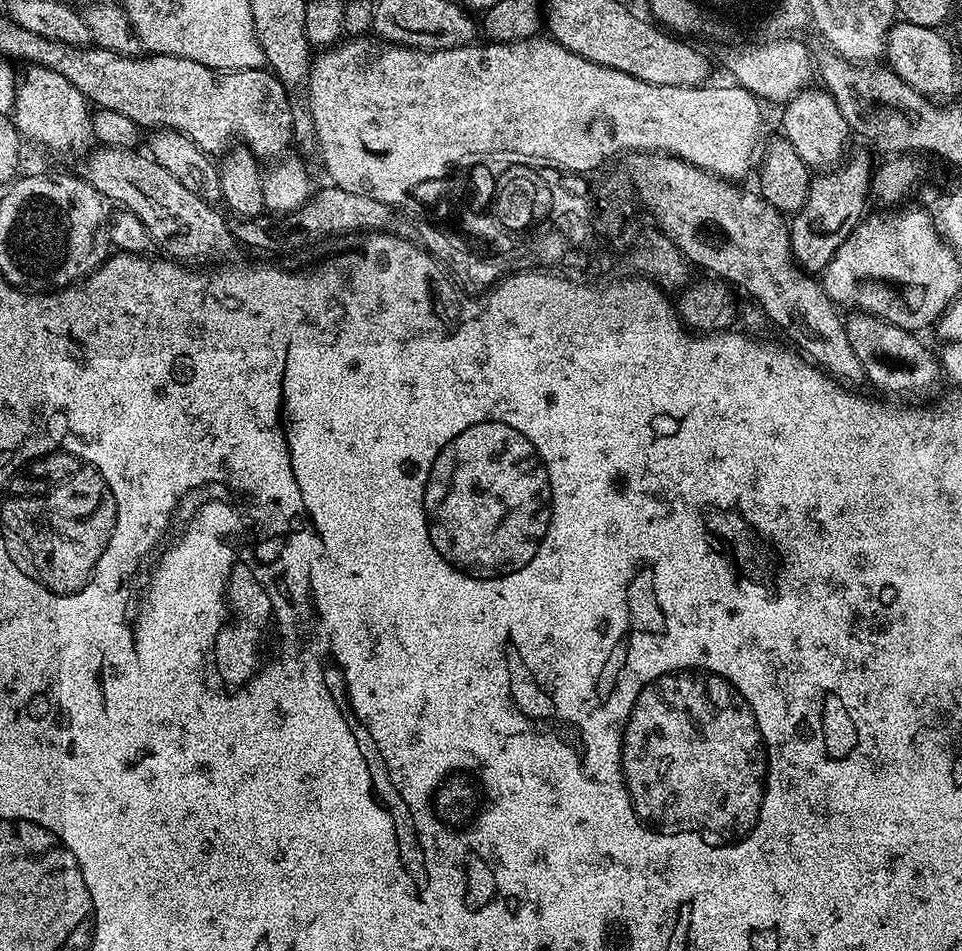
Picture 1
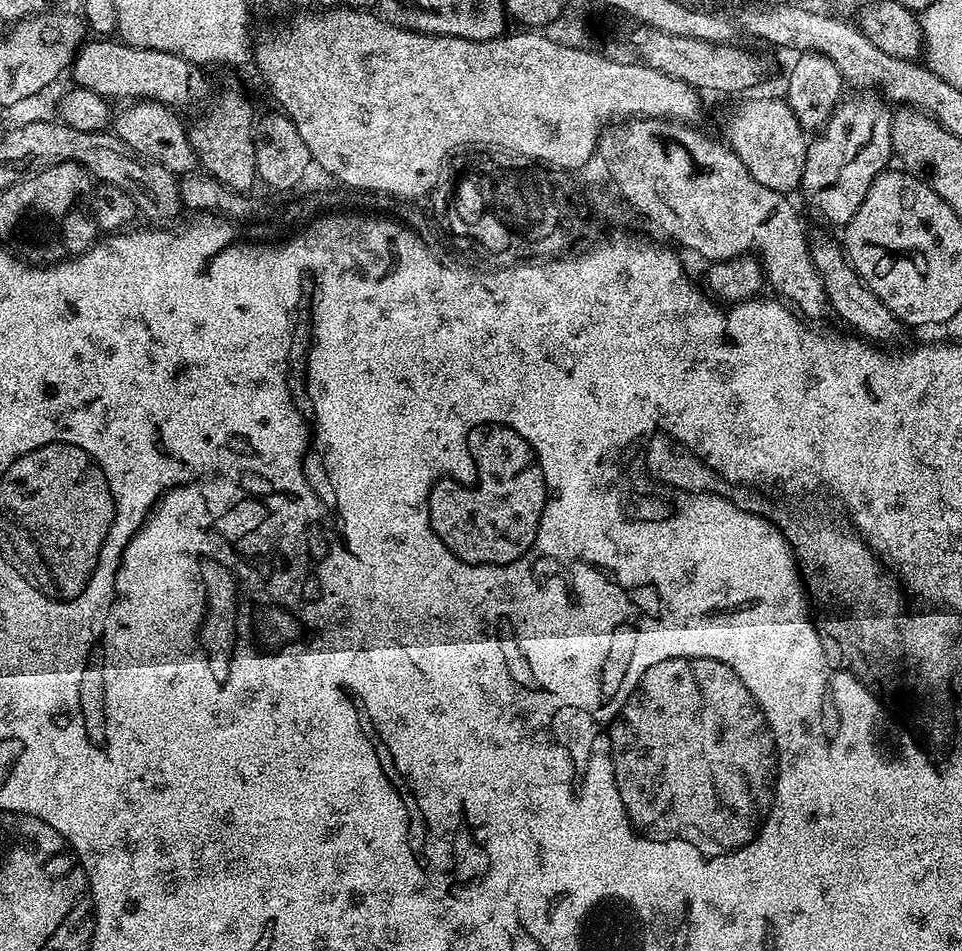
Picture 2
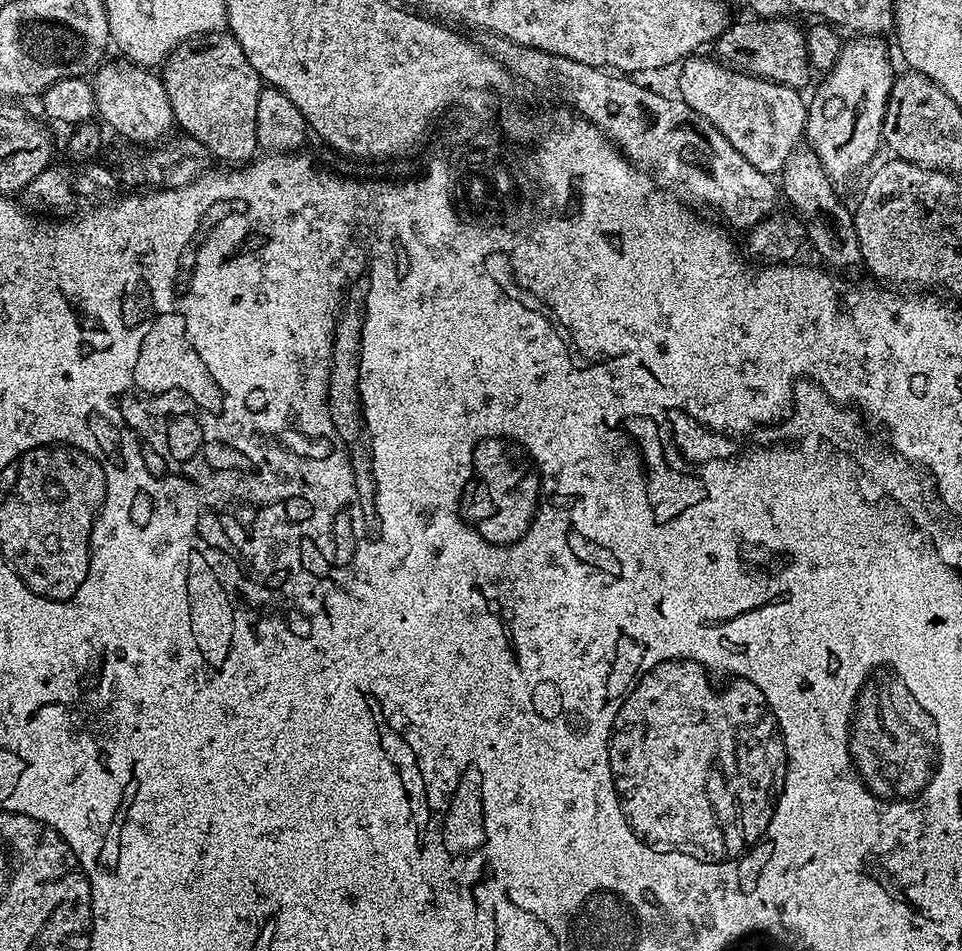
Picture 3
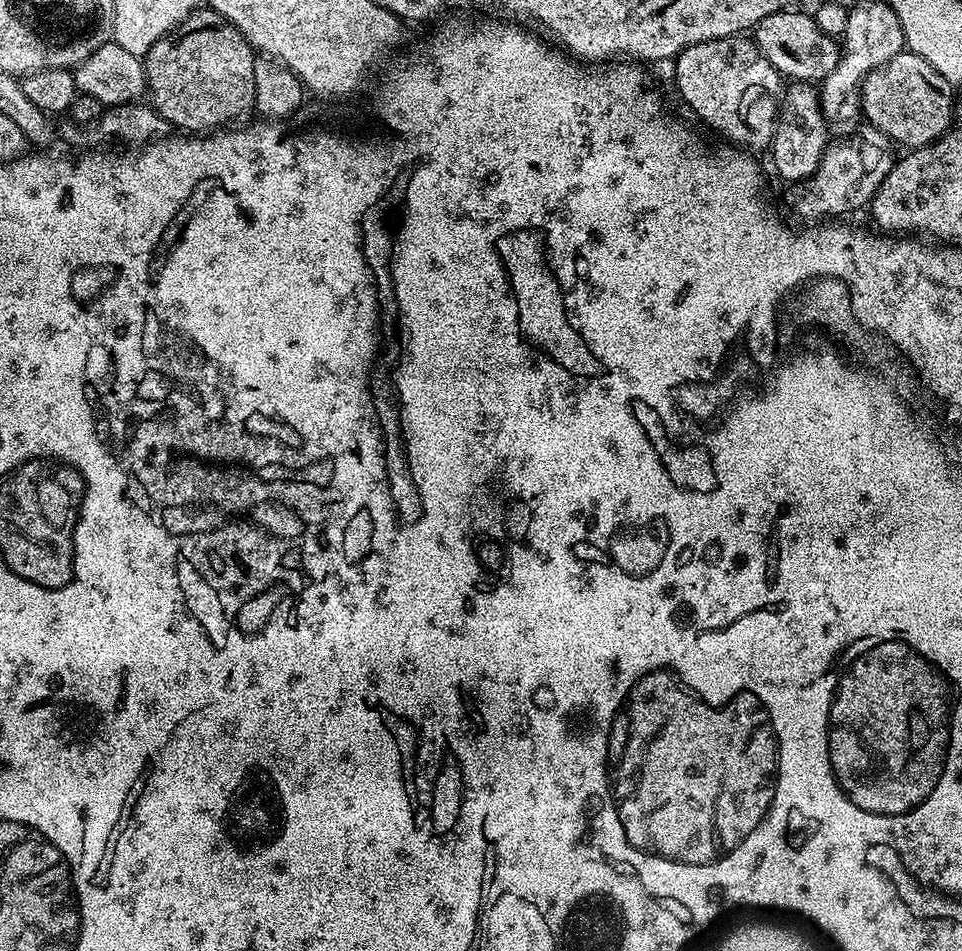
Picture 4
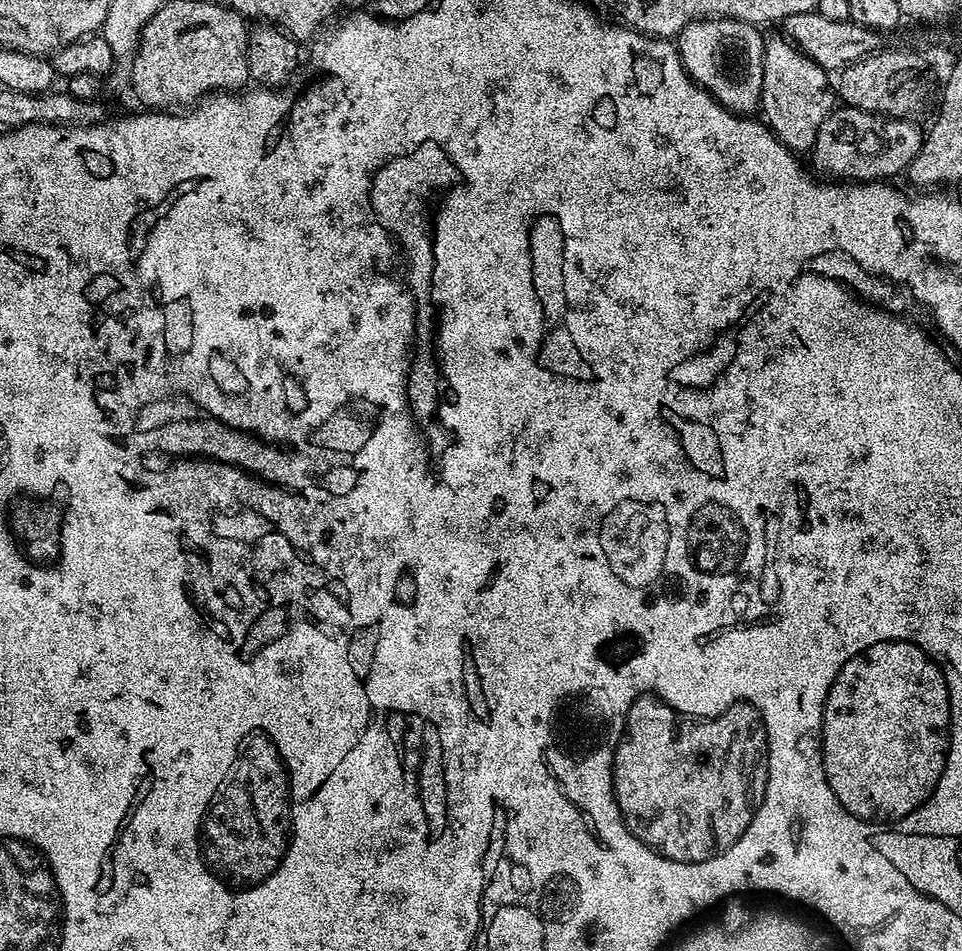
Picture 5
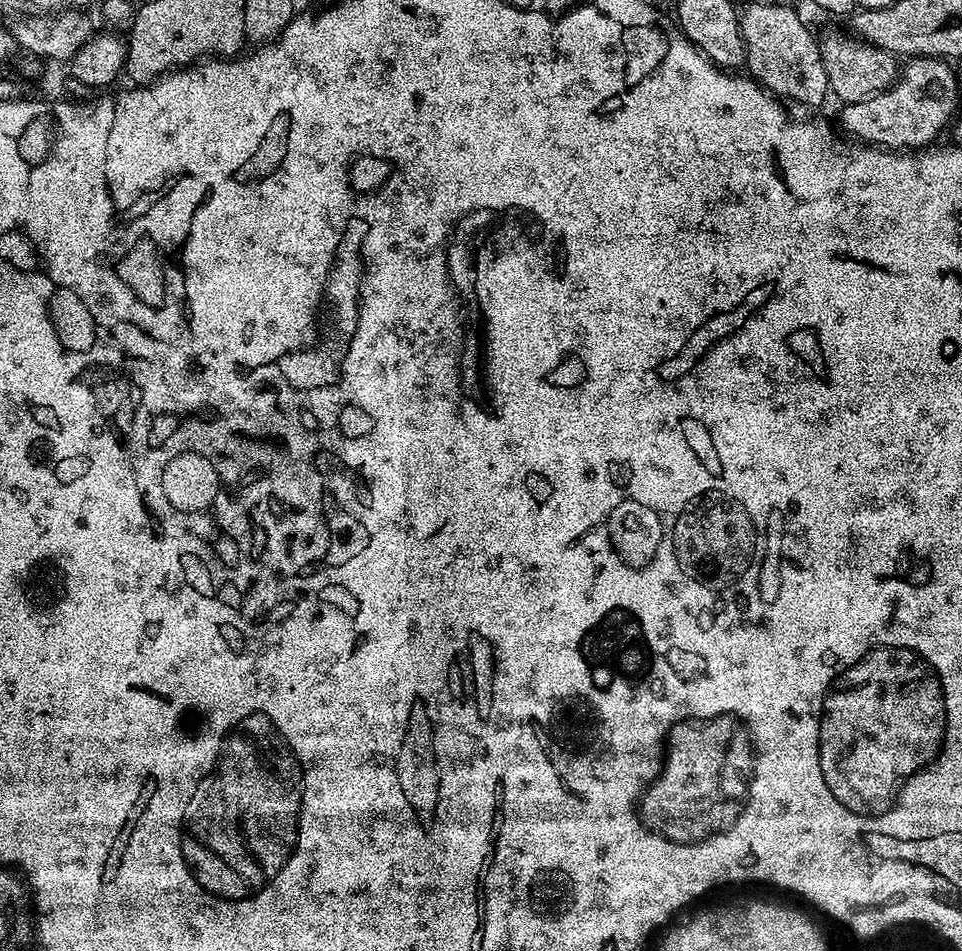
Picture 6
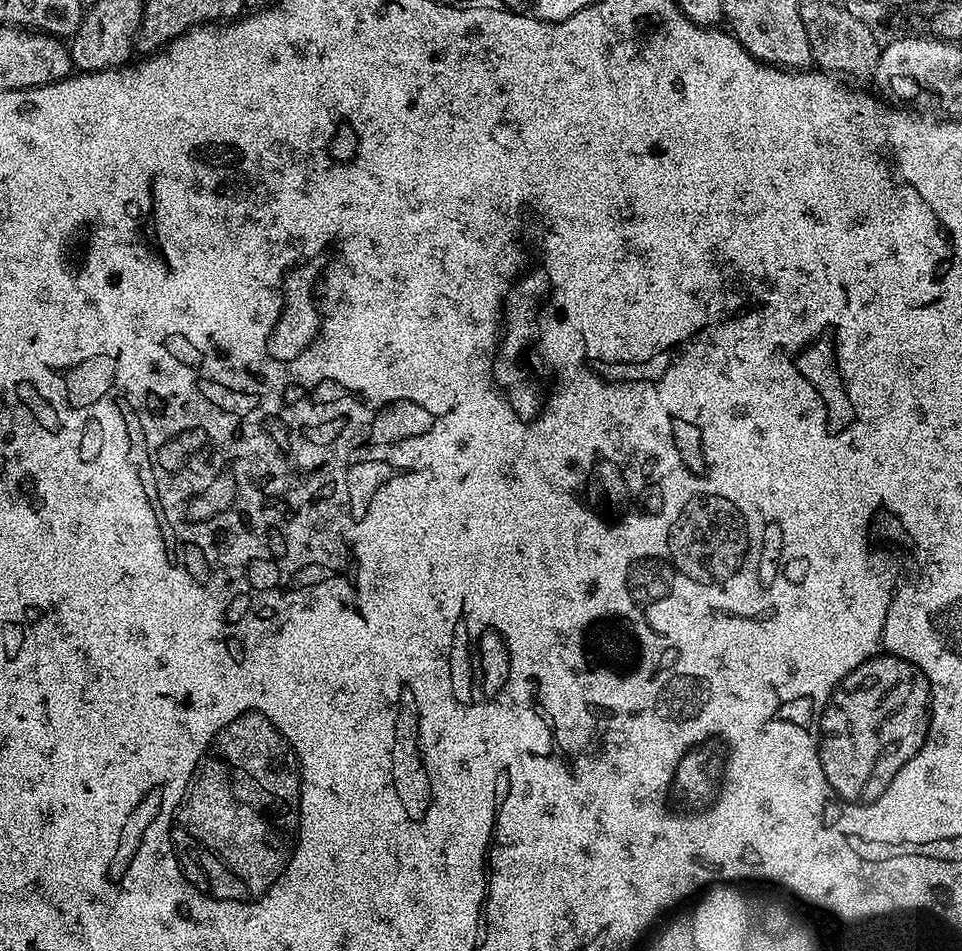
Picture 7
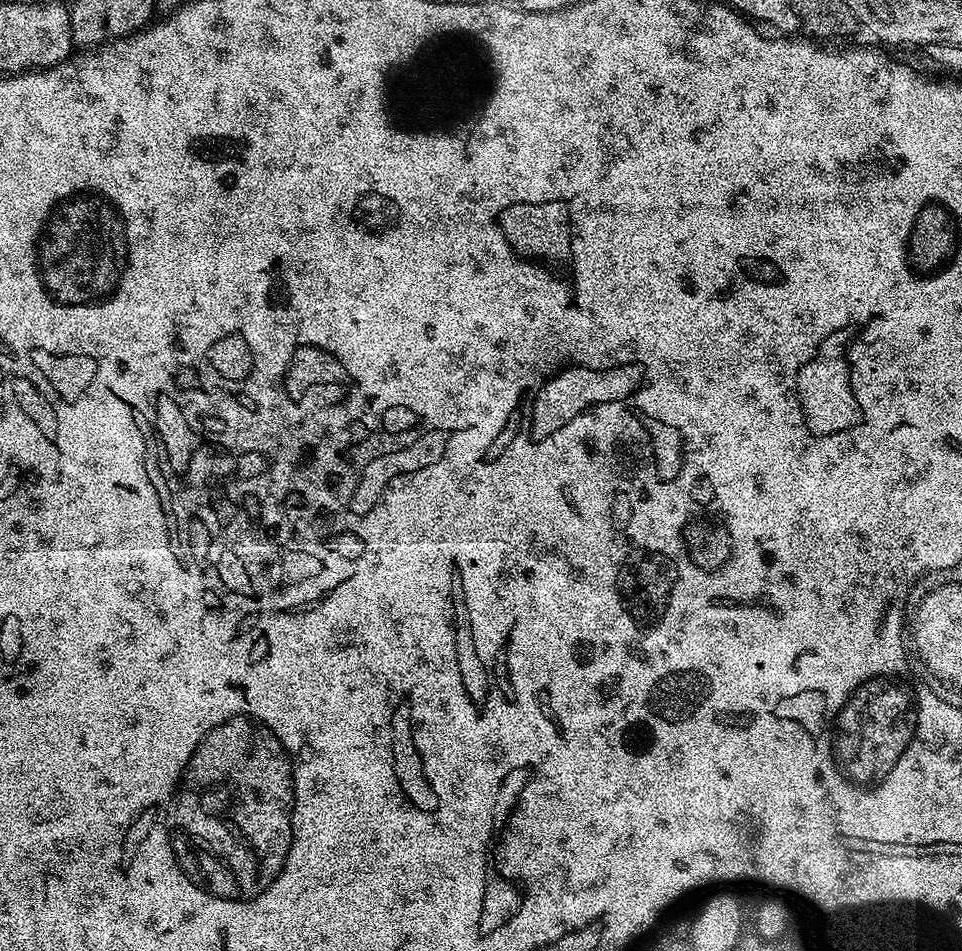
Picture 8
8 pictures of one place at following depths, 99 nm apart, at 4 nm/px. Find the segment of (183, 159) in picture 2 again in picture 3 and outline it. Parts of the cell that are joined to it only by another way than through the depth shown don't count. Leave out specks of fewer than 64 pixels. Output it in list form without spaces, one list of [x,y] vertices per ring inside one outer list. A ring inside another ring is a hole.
[[[127,58],[119,59],[109,59],[101,63],[91,77],[90,83],[96,99],[96,116],[105,125],[108,123],[118,135],[125,136],[136,144],[156,146],[167,141],[168,131],[174,128],[174,121],[170,94],[166,94],[163,79],[155,71],[141,68]]]

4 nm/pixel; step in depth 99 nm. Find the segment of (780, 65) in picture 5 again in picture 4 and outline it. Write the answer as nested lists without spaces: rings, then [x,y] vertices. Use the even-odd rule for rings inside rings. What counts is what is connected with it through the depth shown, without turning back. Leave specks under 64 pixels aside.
[[[792,82],[787,85],[786,91],[780,101],[780,115],[774,130],[774,138],[770,145],[772,152],[772,164],[776,167],[778,175],[784,182],[806,181],[818,170],[822,162],[824,151],[830,143],[830,128],[824,122],[824,115],[820,109],[820,93],[811,83]]]

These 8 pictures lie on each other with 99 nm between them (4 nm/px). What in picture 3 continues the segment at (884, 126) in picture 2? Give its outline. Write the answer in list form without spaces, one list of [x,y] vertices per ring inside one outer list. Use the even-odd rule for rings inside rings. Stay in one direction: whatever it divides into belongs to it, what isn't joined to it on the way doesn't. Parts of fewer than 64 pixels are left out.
[[[860,34],[852,39],[841,47],[837,61],[807,101],[808,121],[804,123],[807,147],[818,154],[828,179],[836,186],[862,171],[882,148],[884,115],[894,79],[888,48],[879,35]]]

